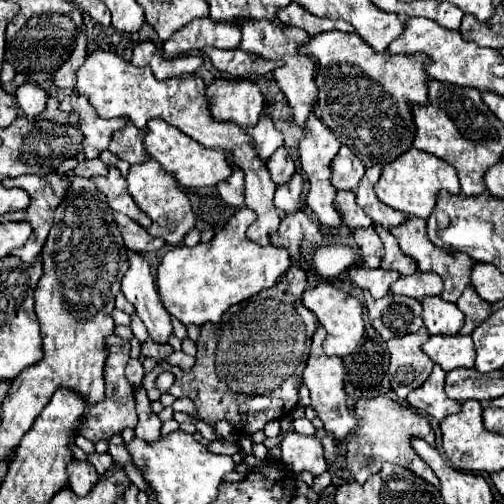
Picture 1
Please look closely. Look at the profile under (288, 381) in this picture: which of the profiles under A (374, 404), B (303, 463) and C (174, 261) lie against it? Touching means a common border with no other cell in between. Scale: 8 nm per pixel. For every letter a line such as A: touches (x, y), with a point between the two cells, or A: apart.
A: apart
B: apart
C: touches (267, 287)

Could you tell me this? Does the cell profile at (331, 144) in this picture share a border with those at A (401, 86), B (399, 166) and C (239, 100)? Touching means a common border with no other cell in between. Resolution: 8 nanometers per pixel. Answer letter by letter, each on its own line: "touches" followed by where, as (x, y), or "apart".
A: touches (328, 127)
B: apart
C: apart

